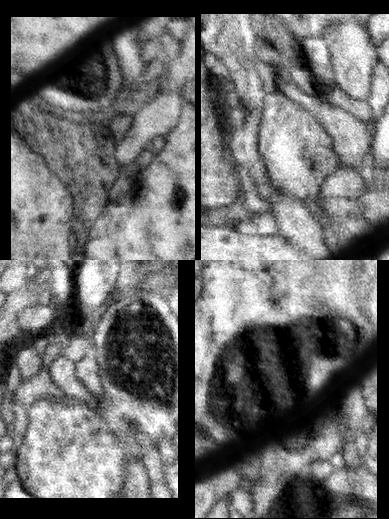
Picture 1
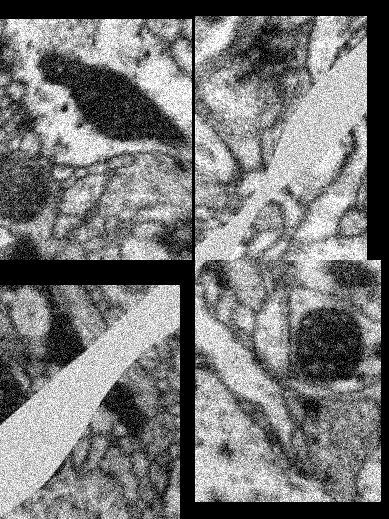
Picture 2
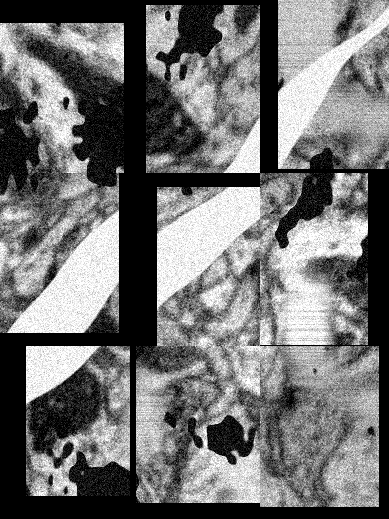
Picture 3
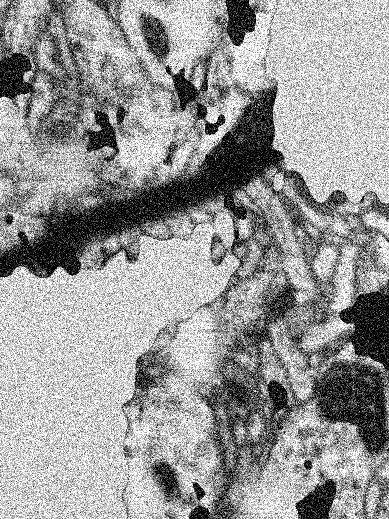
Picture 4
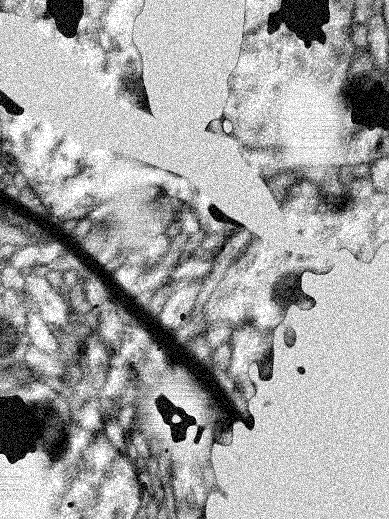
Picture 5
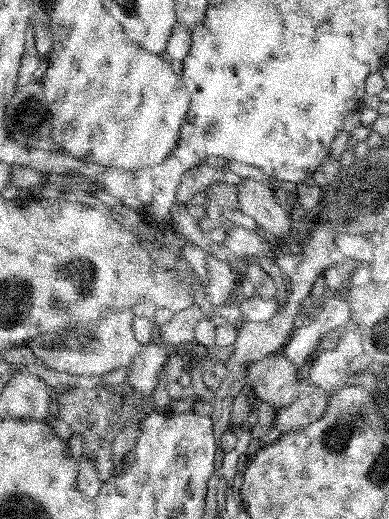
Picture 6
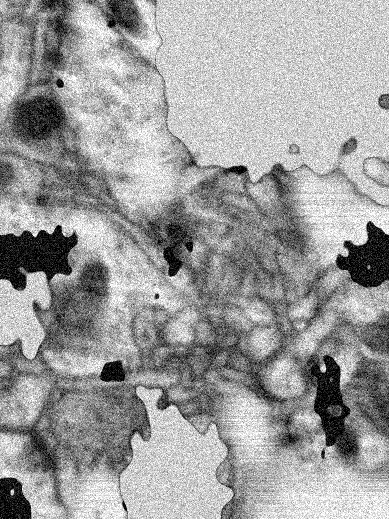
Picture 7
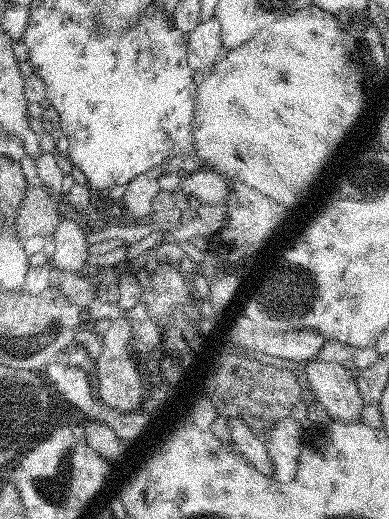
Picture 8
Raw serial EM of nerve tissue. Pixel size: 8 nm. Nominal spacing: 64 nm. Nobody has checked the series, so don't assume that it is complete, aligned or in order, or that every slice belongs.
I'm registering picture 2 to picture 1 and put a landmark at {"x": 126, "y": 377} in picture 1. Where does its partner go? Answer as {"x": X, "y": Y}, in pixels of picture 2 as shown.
{"x": 0, "y": 413}

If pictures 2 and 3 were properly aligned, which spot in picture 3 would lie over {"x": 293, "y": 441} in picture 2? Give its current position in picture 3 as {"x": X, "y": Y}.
{"x": 270, "y": 440}

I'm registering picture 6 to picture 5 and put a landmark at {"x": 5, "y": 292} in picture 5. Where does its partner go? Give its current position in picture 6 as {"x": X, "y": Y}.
{"x": 385, "y": 288}

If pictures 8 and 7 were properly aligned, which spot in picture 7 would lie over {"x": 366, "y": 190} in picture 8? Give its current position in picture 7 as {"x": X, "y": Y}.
{"x": 4, "y": 188}

